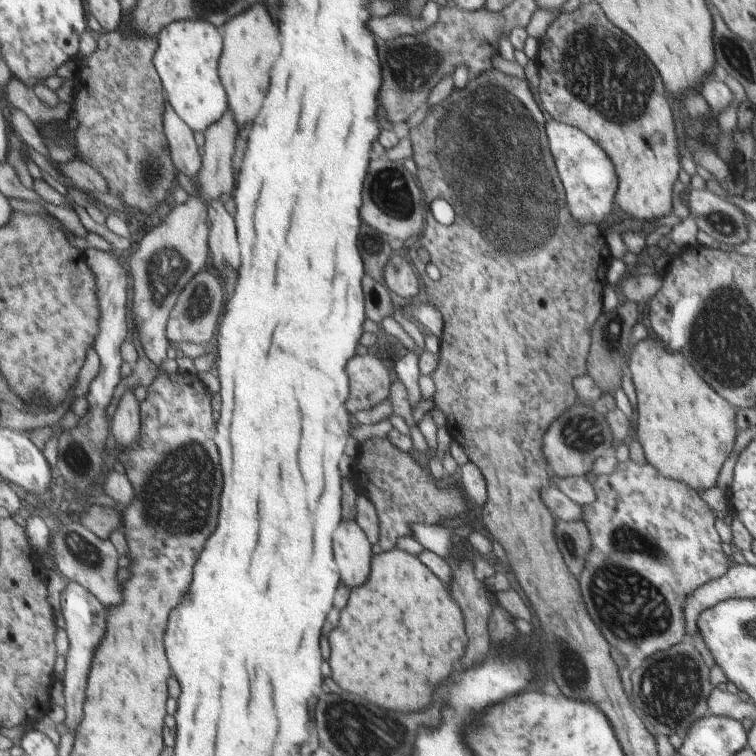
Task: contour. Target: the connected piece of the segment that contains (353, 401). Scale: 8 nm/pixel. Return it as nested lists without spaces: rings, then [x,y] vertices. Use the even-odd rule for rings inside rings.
[[[371,352],[357,355],[349,360],[348,411],[354,415],[359,410],[367,410],[383,402],[388,396],[392,373],[386,365]]]

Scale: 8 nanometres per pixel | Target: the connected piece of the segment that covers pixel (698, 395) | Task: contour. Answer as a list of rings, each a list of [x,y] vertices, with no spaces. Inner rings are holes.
[[[651,338],[636,341],[628,358],[629,374],[637,394],[637,428],[632,430],[633,438],[643,448],[646,462],[661,470],[661,475],[685,482],[693,490],[699,492],[715,486],[717,474],[725,458],[731,454],[733,438],[735,438],[735,422],[733,422],[733,408],[727,404],[727,399],[719,398],[685,362],[679,353],[669,351],[664,343]]]

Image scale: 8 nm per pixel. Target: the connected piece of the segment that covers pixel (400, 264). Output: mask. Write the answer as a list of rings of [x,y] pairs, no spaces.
[[[393,254],[383,267],[383,284],[405,301],[419,293],[417,276],[413,273],[410,262]]]

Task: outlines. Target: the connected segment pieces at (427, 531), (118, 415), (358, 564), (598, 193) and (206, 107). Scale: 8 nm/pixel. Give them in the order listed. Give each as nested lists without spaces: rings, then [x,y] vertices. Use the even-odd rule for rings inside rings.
[[[416,523],[411,526],[412,534],[409,537],[415,542],[419,542],[424,550],[432,552],[441,558],[451,556],[457,546],[451,542],[451,531],[444,526],[429,525]]]
[[[134,388],[127,389],[119,398],[120,402],[111,422],[111,432],[120,443],[121,448],[129,448],[129,446],[135,444],[141,421],[139,402],[137,402],[133,394]]]
[[[352,519],[337,526],[337,538],[333,538],[333,554],[337,554],[337,566],[341,566],[341,584],[347,588],[365,582],[371,574],[373,554],[365,533]]]
[[[549,119],[548,126],[549,146],[552,147],[553,158],[556,160],[557,170],[560,172],[561,182],[564,183],[565,194],[568,195],[568,208],[577,222],[586,222],[594,225],[607,212],[607,204],[619,184],[615,178],[613,164],[603,154],[603,150],[583,134],[577,127]]]
[[[205,18],[173,21],[155,37],[157,50],[152,58],[164,84],[169,106],[192,132],[210,128],[225,113],[225,90],[221,86],[217,63],[221,52],[221,36]]]

